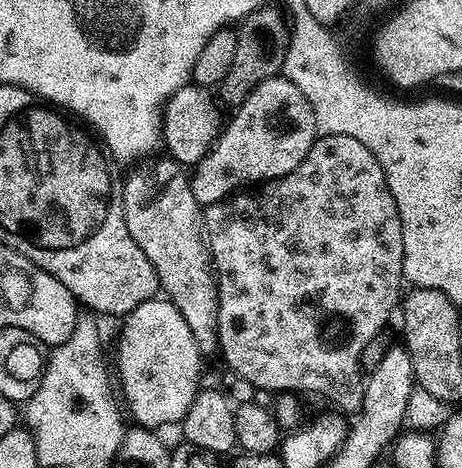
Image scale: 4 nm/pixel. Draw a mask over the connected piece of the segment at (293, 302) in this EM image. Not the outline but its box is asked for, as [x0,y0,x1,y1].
[203,134,405,413]

